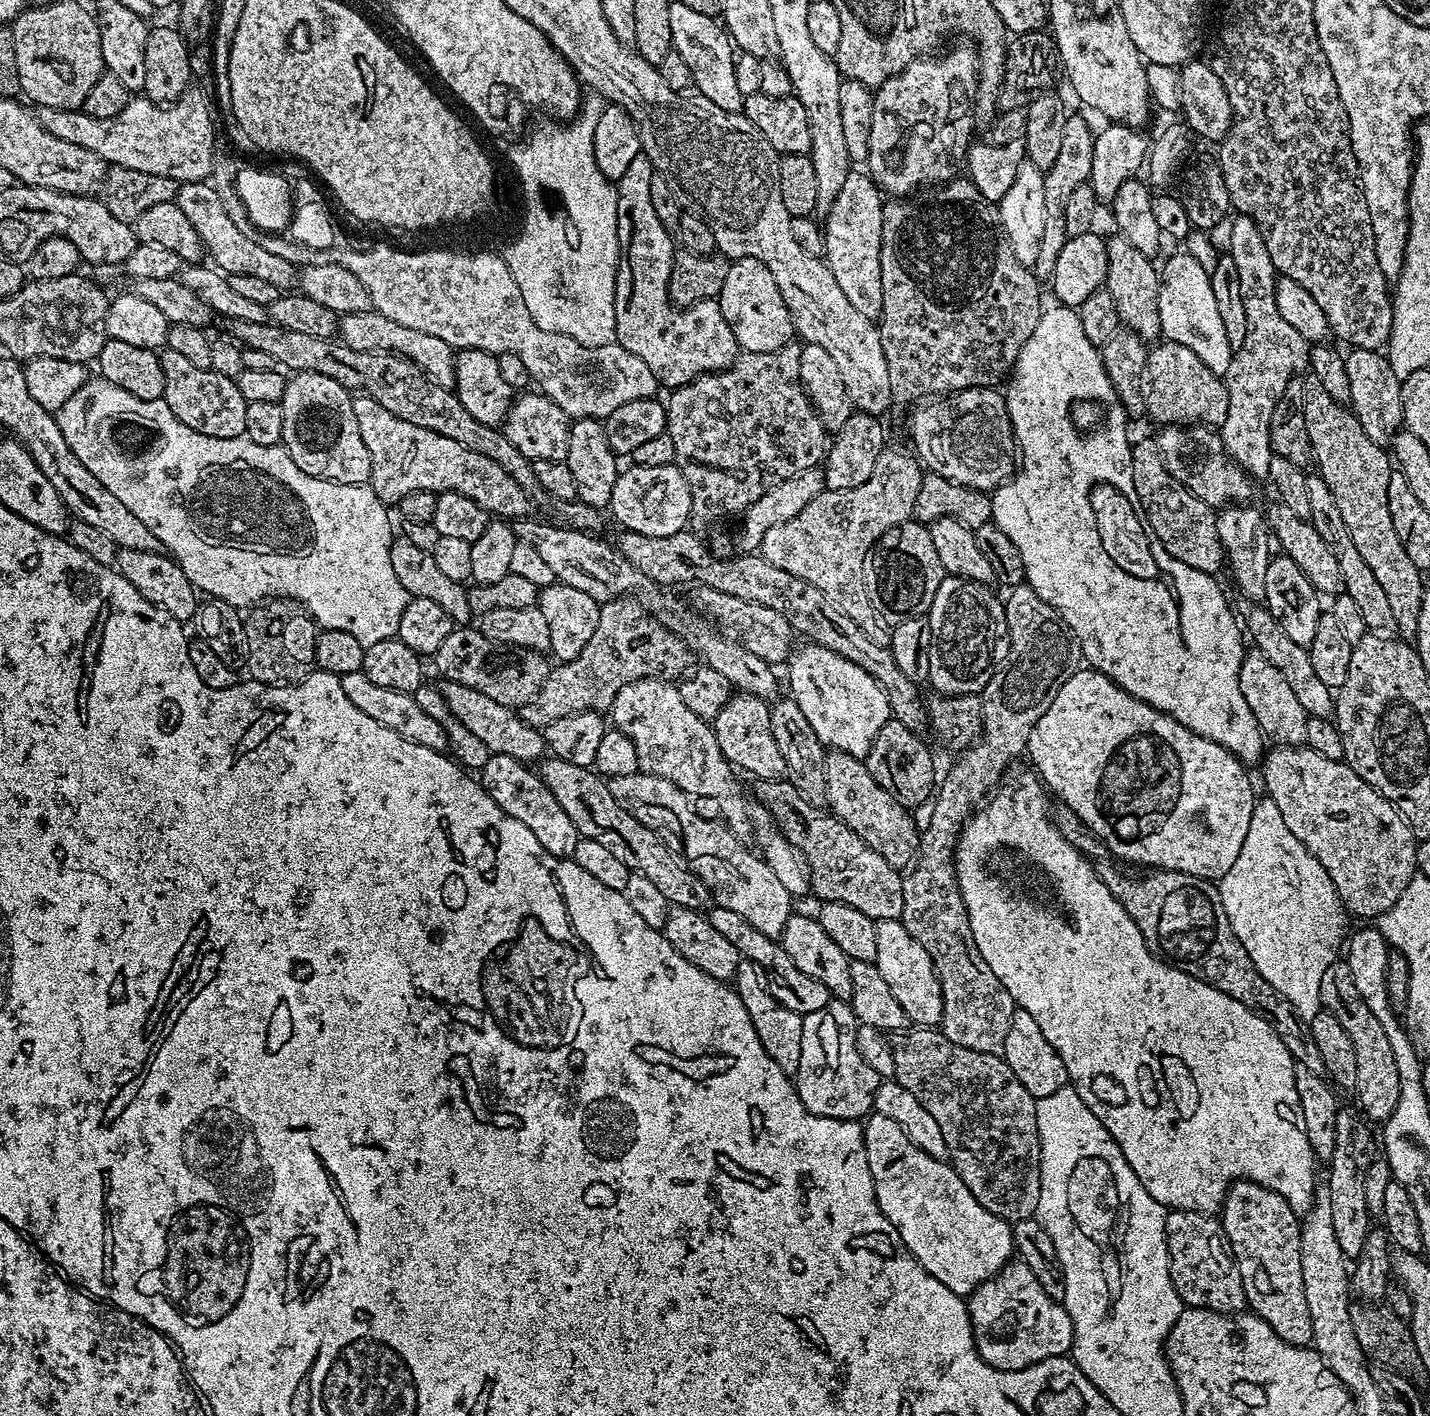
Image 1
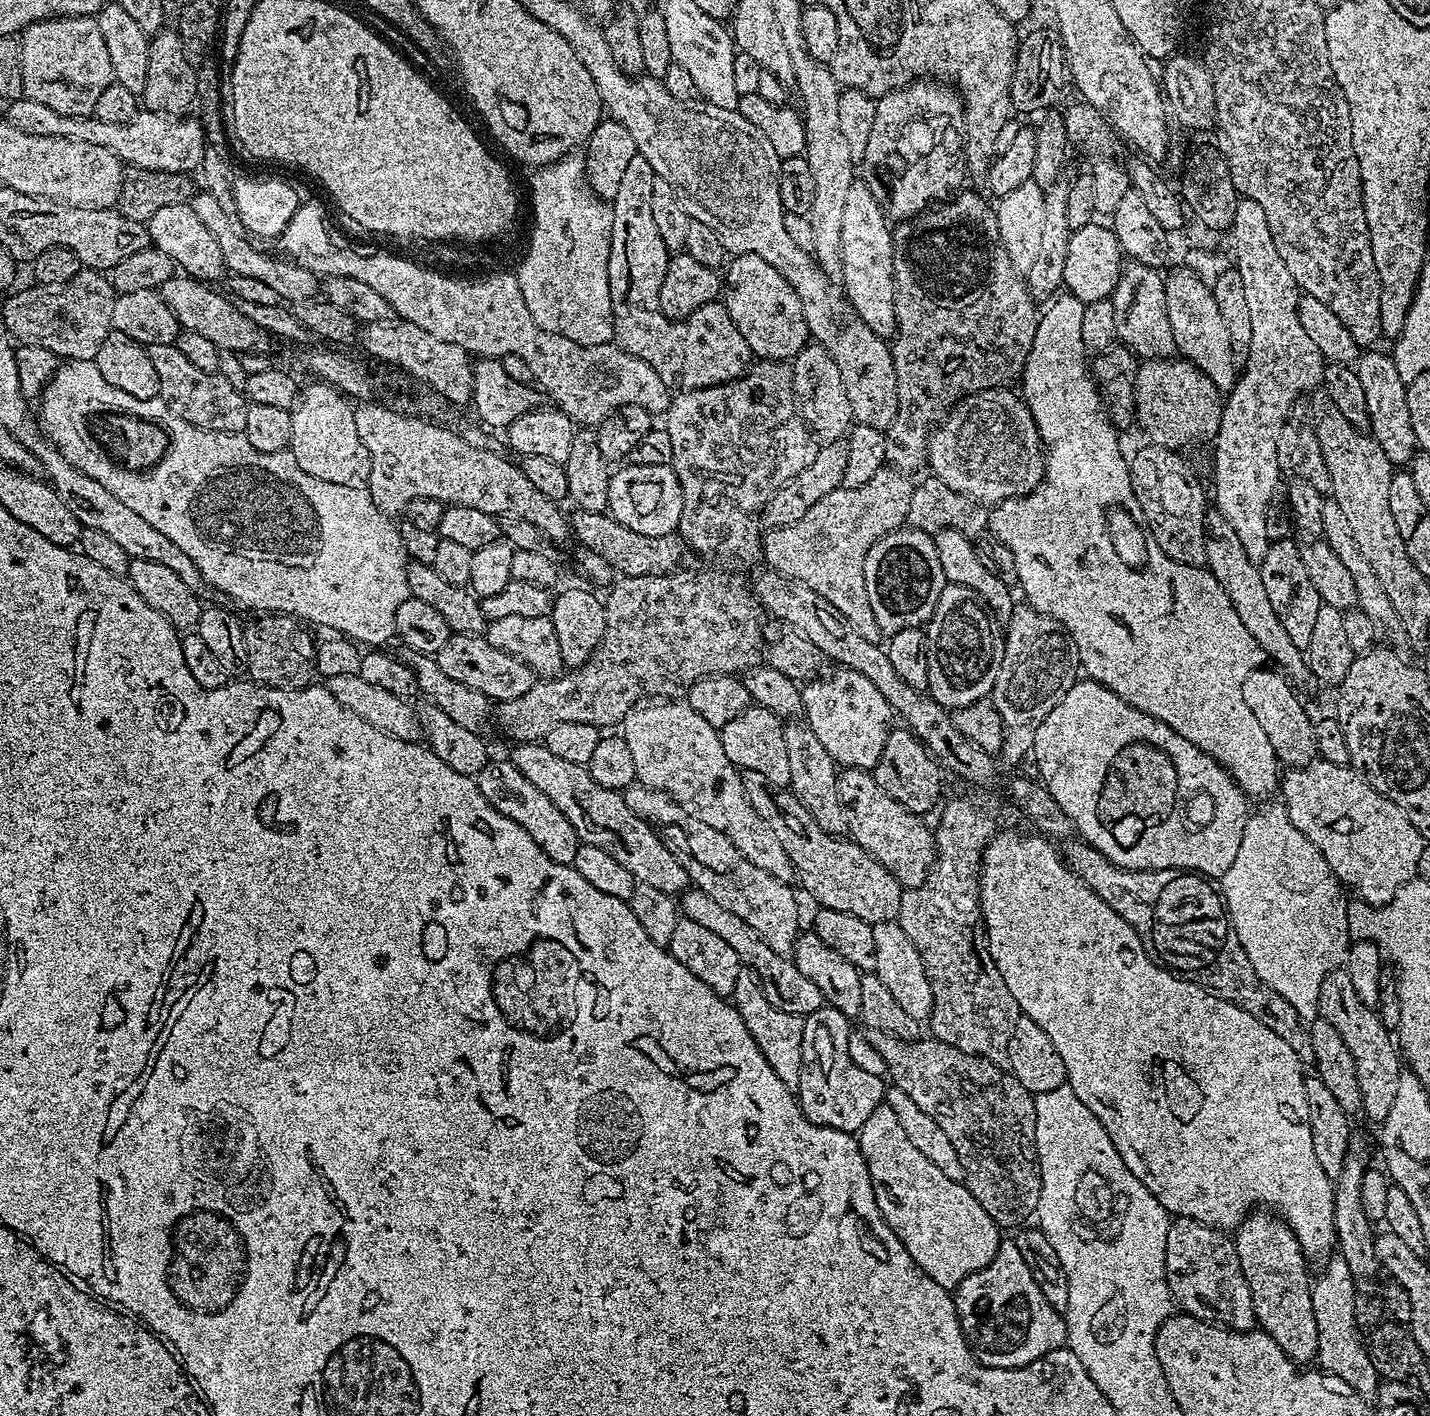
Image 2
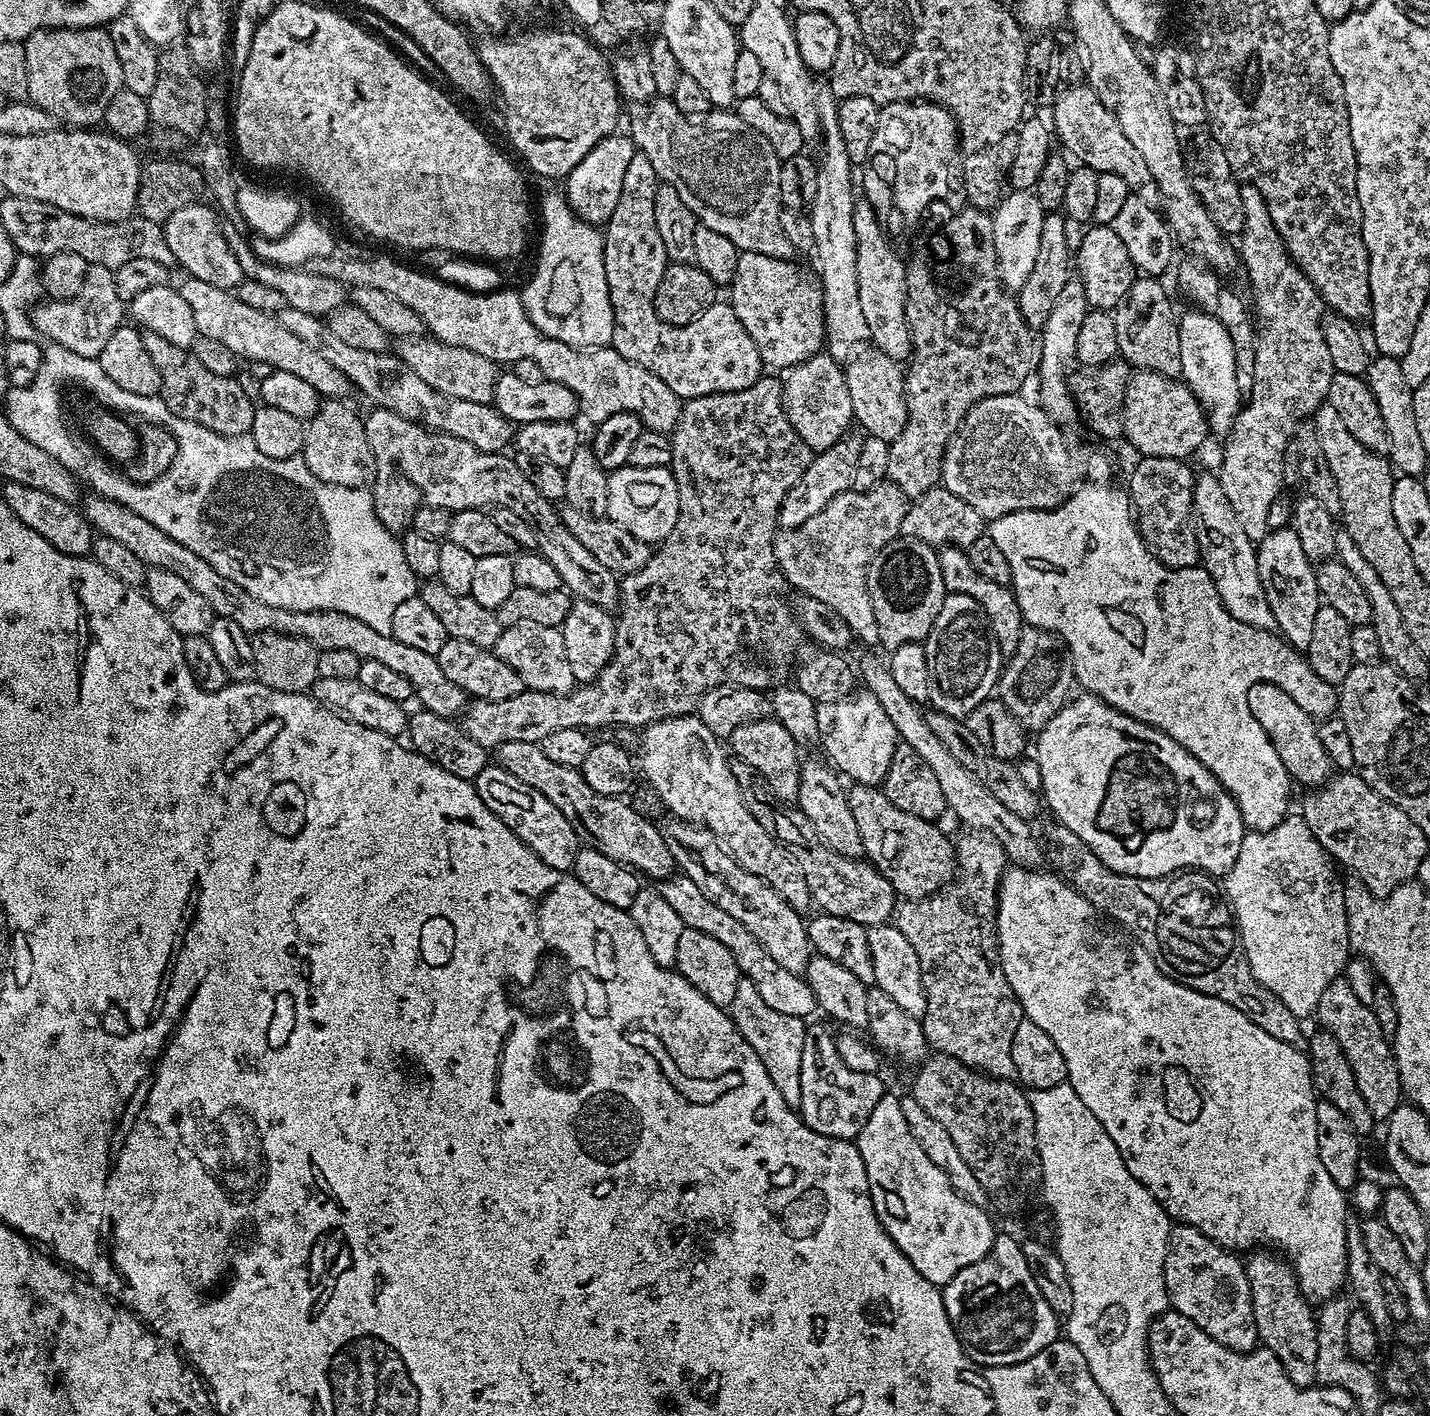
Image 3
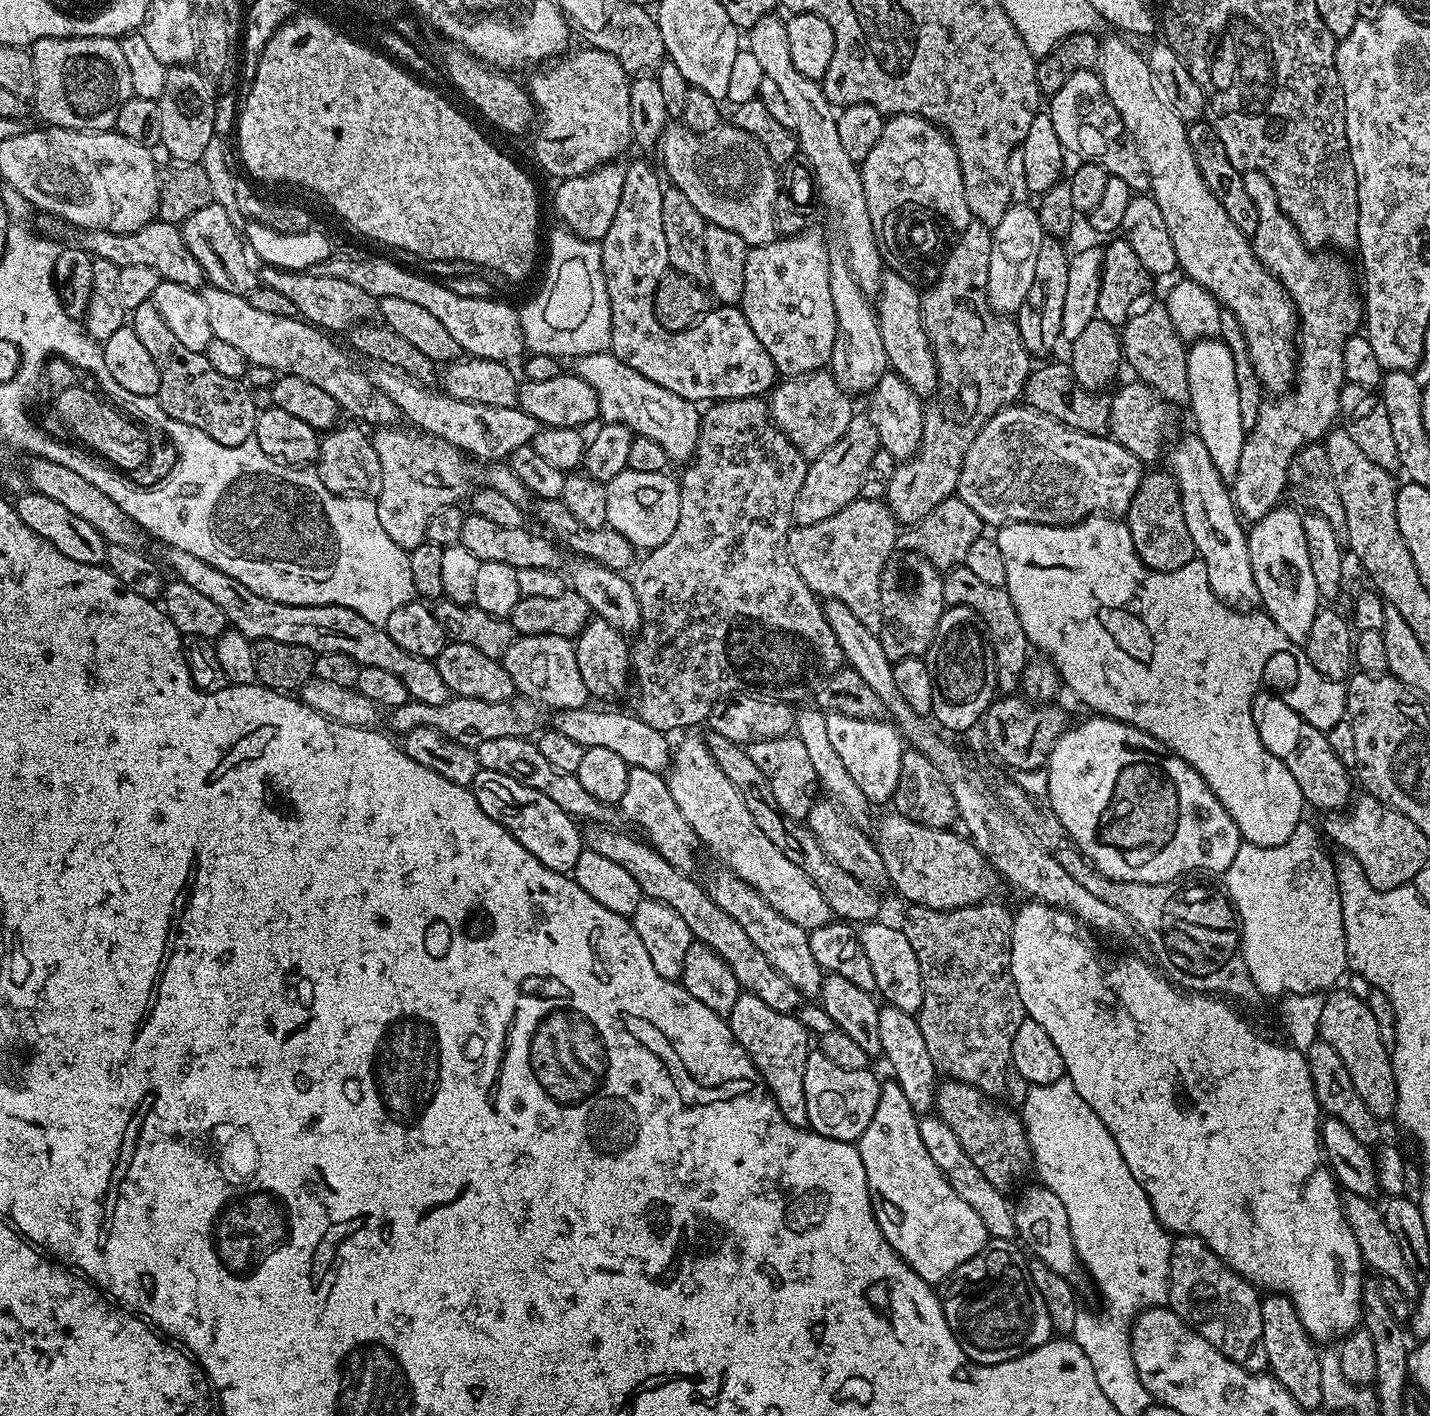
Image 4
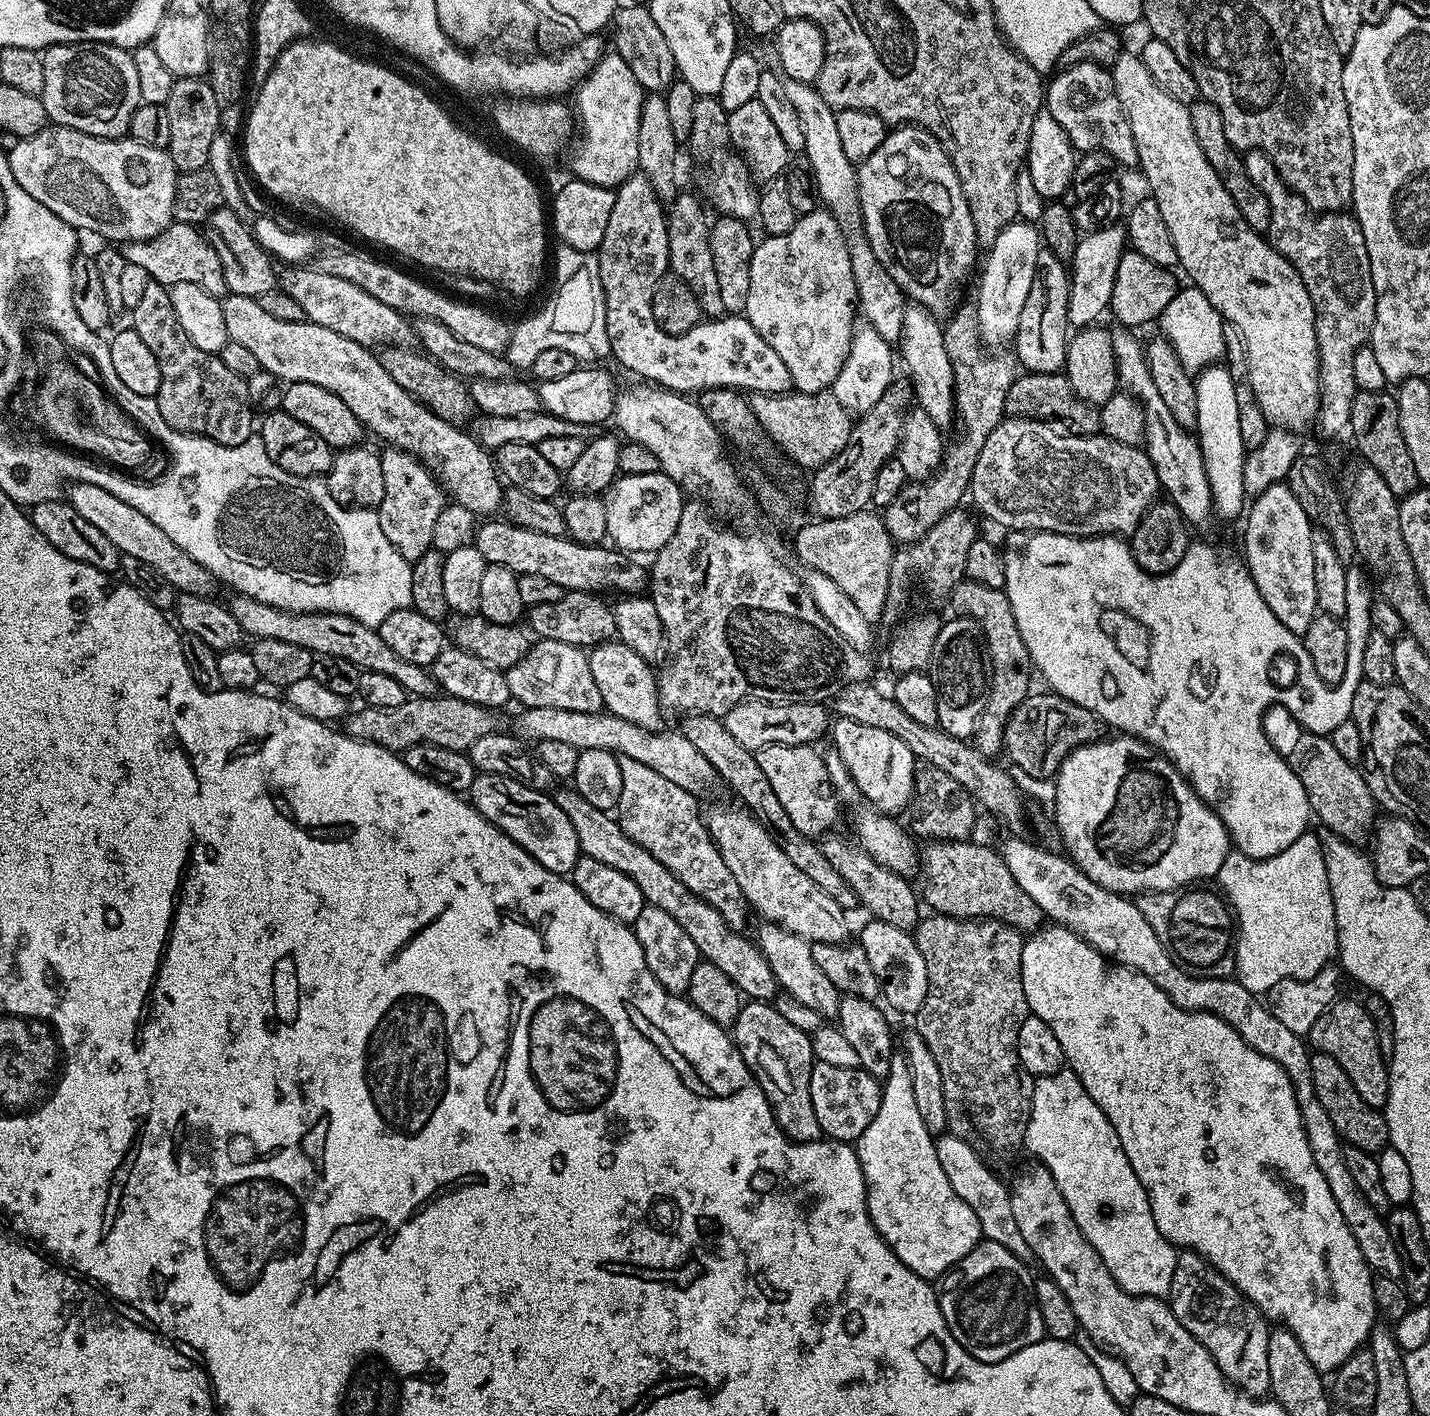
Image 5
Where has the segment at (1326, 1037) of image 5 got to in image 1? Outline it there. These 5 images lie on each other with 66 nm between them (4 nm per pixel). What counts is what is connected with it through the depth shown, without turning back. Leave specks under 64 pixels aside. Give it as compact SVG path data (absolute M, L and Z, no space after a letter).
M1344 958L1330 962L1330 967L1322 974L1320 1007L1323 1011L1334 1014L1334 1018L1338 1018L1338 1023L1346 1029L1346 1034L1350 1034L1350 1042L1354 1045L1354 1054L1358 1057L1358 1082L1354 1089L1354 1095L1360 1099L1361 1109L1359 1108L1359 1111L1369 1121L1385 1122L1393 1114L1398 1103L1397 1063L1394 1062L1393 1051L1390 1050L1389 1039L1386 1038L1381 1023L1358 994L1357 987L1354 986L1351 978L1350 966L1347 965Z

